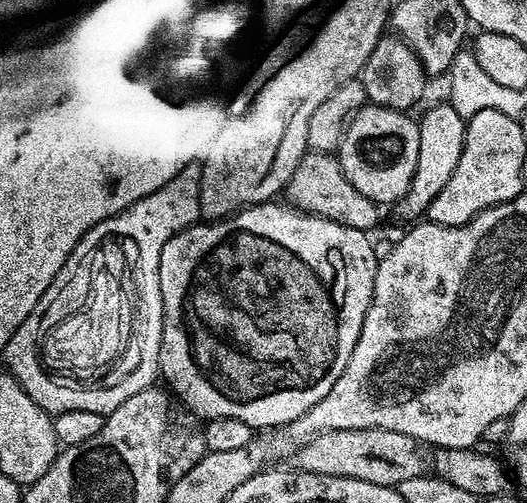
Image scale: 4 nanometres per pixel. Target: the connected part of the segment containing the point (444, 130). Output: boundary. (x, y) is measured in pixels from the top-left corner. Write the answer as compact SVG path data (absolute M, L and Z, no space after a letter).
M447 102L435 105L426 114L425 120L420 121L419 166L408 194L395 205L395 211L401 216L406 216L409 222L424 217L428 213L431 202L435 202L439 190L443 190L443 186L451 182L451 174L455 174L455 166L459 166L459 158L463 154L466 125L466 117L457 113Z

